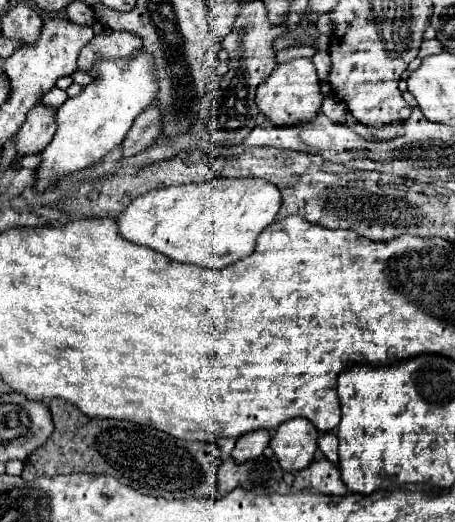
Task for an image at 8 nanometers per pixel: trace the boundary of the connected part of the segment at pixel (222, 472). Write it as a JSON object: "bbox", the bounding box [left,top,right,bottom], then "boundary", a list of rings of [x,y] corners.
{"bbox":[218,456,284,494],"boundary":[[[260,456],[252,462],[246,462],[244,466],[240,466],[228,458],[218,468],[218,492],[228,494],[234,488],[278,490],[280,482],[282,482],[282,474],[284,472],[280,470],[274,456],[270,456],[270,458]]]}

